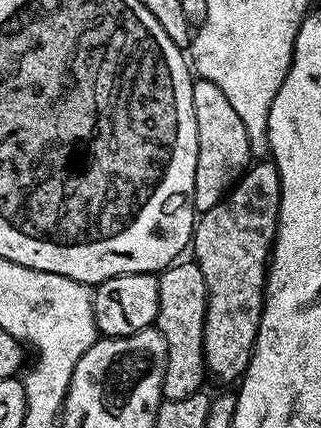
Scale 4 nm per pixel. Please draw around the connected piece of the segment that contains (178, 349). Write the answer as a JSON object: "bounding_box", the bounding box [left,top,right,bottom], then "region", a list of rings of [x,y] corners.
{"bounding_box":[154,260,208,400],"region":[[[193,260],[176,261],[158,275],[159,303],[154,329],[161,332],[167,345],[167,371],[163,377],[163,396],[166,400],[185,400],[185,396],[193,396],[204,389],[203,378],[208,377],[207,365],[203,359],[203,325],[207,311],[207,289],[205,276],[201,276],[201,268]]]}

